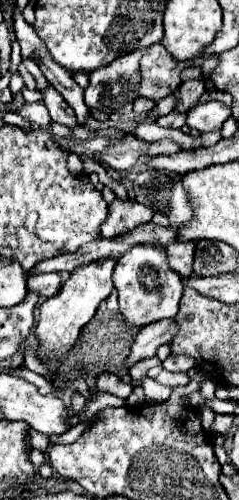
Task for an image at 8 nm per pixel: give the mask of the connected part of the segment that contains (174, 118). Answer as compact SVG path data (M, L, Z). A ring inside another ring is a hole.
M170 111L168 115L164 115L164 117L160 117L158 121L156 121L158 125L162 125L162 127L172 127L172 129L180 129L184 123L186 123L186 113L176 113L176 111Z

